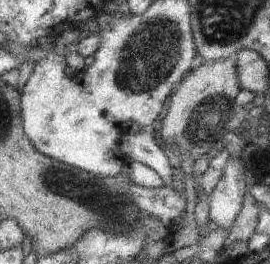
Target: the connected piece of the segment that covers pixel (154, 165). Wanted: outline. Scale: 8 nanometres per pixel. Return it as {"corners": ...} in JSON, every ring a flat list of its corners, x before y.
{"corners":[[143,129,137,133,125,132,121,143,121,150,132,161,143,163,150,169,157,171,163,179,164,186,174,187,172,180,177,170,169,165,169,157,160,139,150,129]]}

